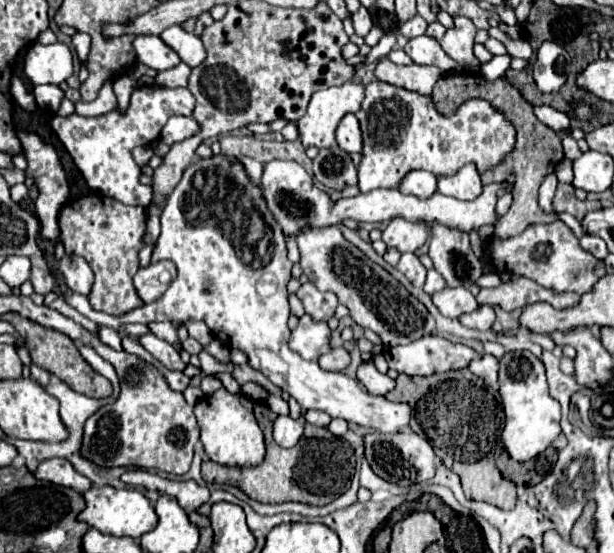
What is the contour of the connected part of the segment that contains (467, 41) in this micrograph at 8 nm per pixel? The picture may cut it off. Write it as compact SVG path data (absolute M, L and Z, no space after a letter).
M453 16L453 28L449 28L445 32L445 36L439 40L441 48L445 50L445 54L449 54L449 58L453 58L461 68L465 66L481 66L481 62L475 58L473 54L473 38L477 28L473 26L473 22L465 16Z

